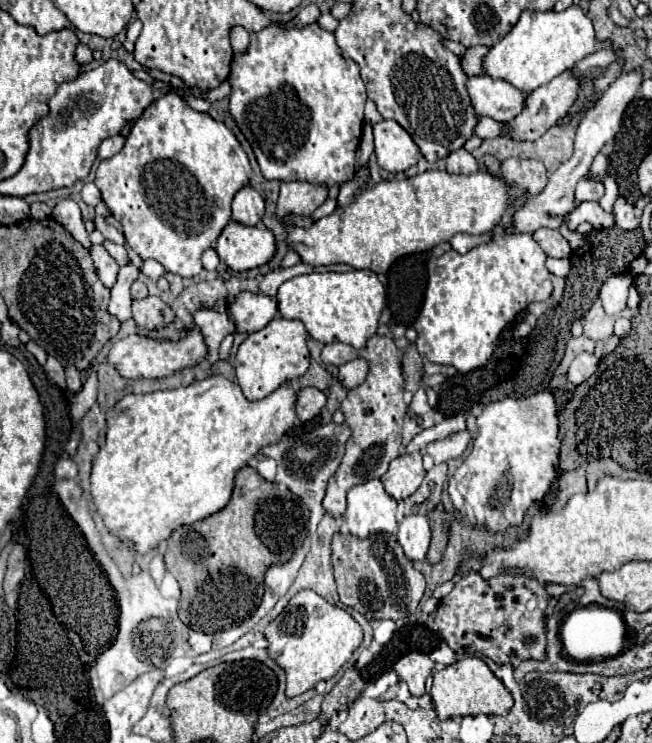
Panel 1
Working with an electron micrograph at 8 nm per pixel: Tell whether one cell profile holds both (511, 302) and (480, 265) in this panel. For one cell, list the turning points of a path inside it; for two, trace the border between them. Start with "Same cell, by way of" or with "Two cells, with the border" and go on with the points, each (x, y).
Same cell, by way of (489, 295)

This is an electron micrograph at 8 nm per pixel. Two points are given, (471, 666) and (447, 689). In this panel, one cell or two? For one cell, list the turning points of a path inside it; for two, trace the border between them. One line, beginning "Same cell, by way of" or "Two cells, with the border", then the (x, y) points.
Same cell, by way of (464, 684)

